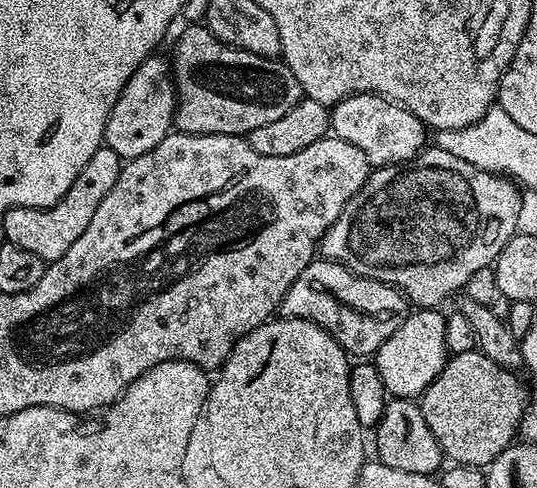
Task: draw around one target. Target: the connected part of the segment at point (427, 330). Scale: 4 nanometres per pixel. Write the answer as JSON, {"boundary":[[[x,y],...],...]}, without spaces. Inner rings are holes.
{"boundary":[[[416,308],[408,312],[405,323],[401,323],[401,327],[397,327],[397,331],[393,331],[393,335],[389,335],[389,339],[385,339],[385,343],[381,343],[381,347],[373,354],[373,363],[381,375],[381,383],[385,383],[392,398],[418,398],[445,367],[449,356],[445,343],[447,319],[439,312],[438,308]]]}

